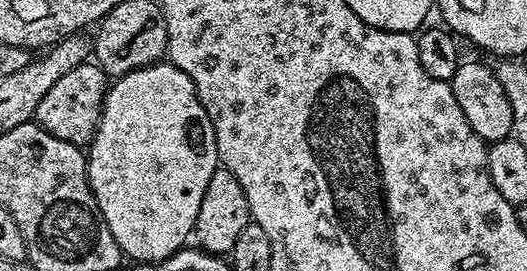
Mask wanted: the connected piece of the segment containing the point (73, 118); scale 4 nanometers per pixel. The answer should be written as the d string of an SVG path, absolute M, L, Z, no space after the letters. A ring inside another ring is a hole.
M97 63L77 65L68 75L60 75L52 87L48 87L48 95L40 99L33 120L42 126L44 131L56 135L56 139L64 139L64 143L72 143L79 147L89 146L98 120L102 118L102 104L106 101L108 78Z

